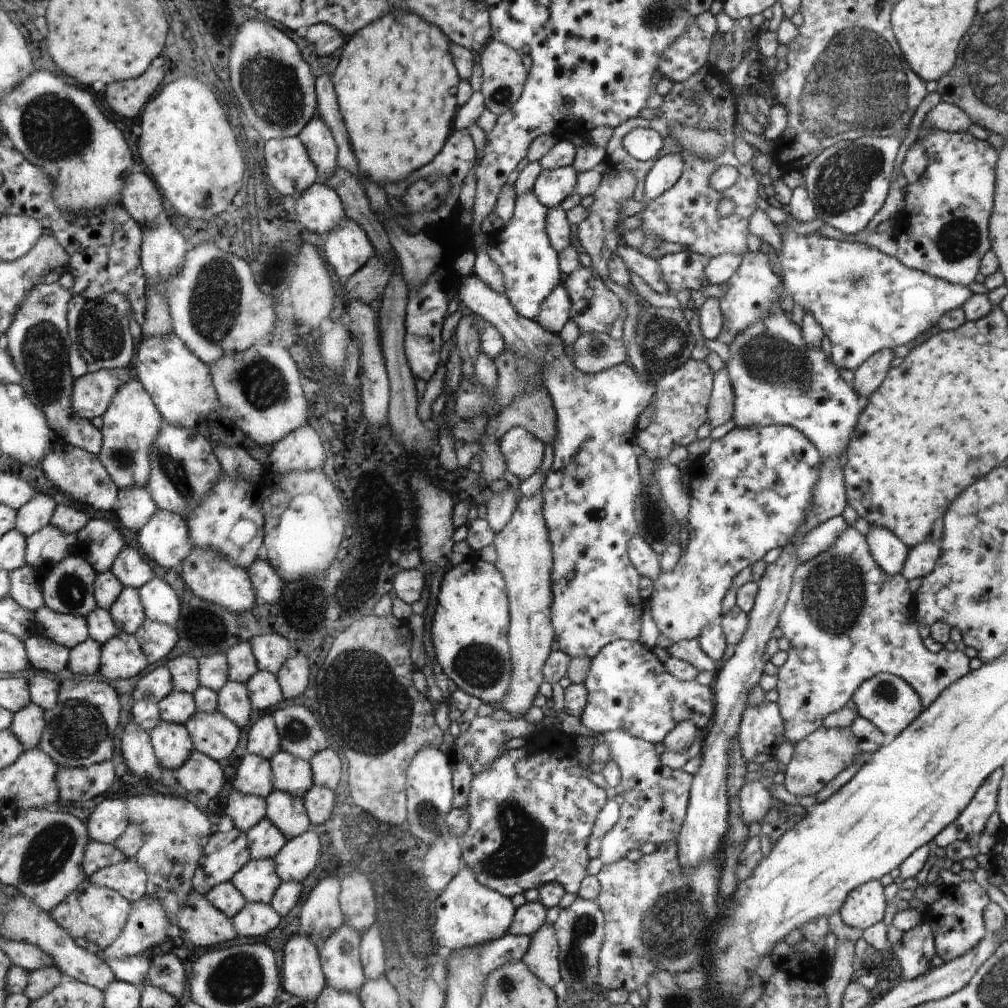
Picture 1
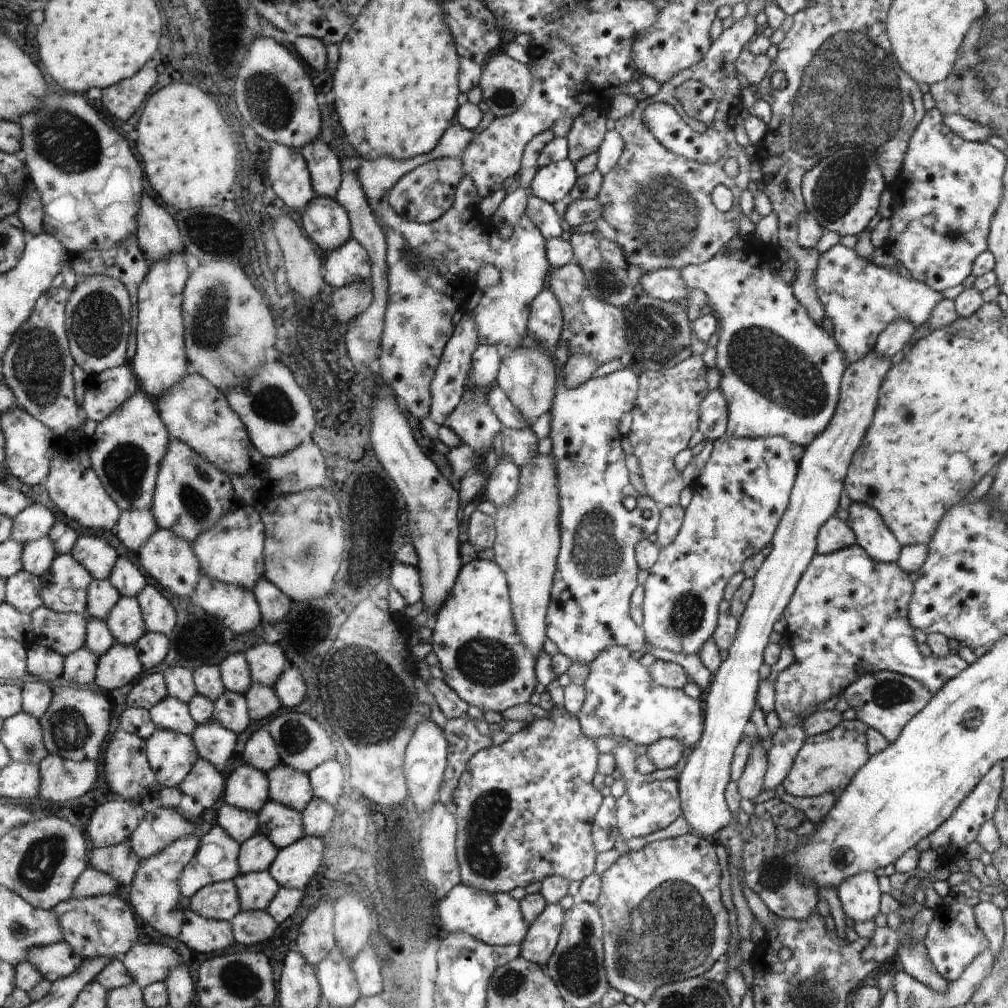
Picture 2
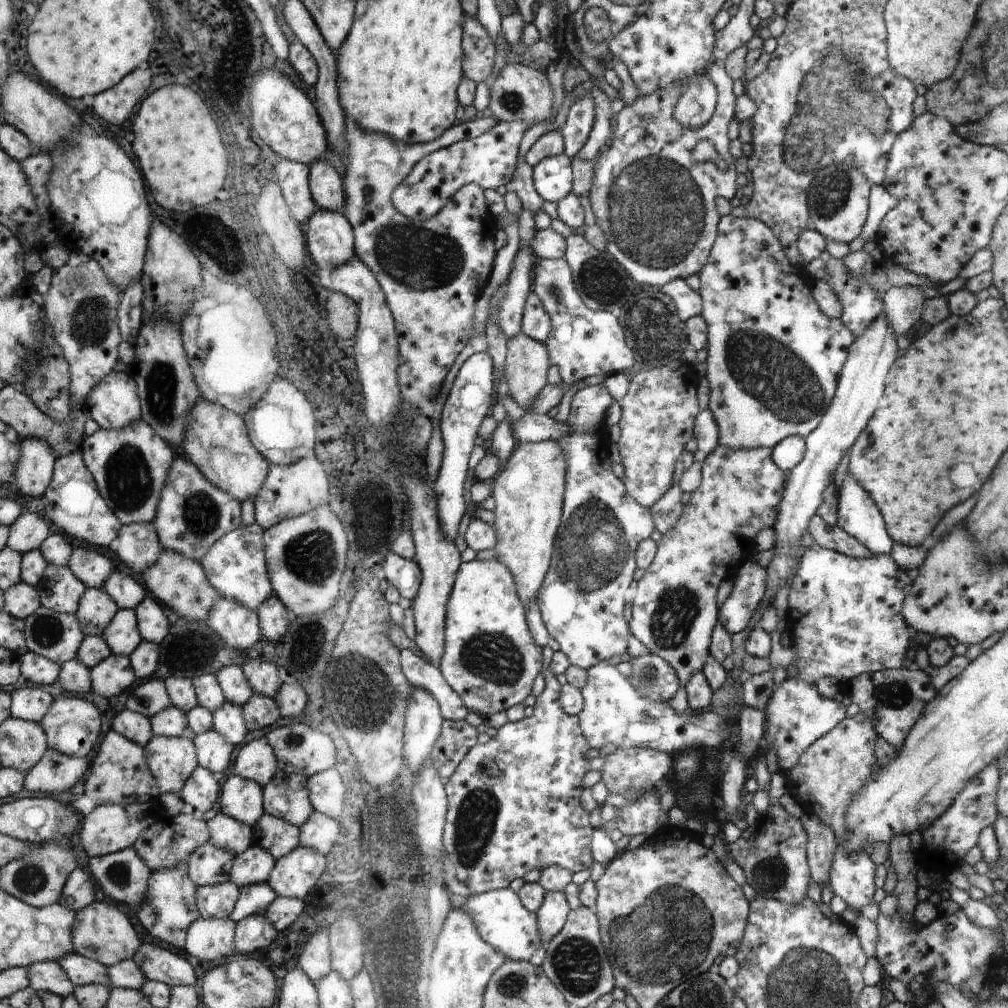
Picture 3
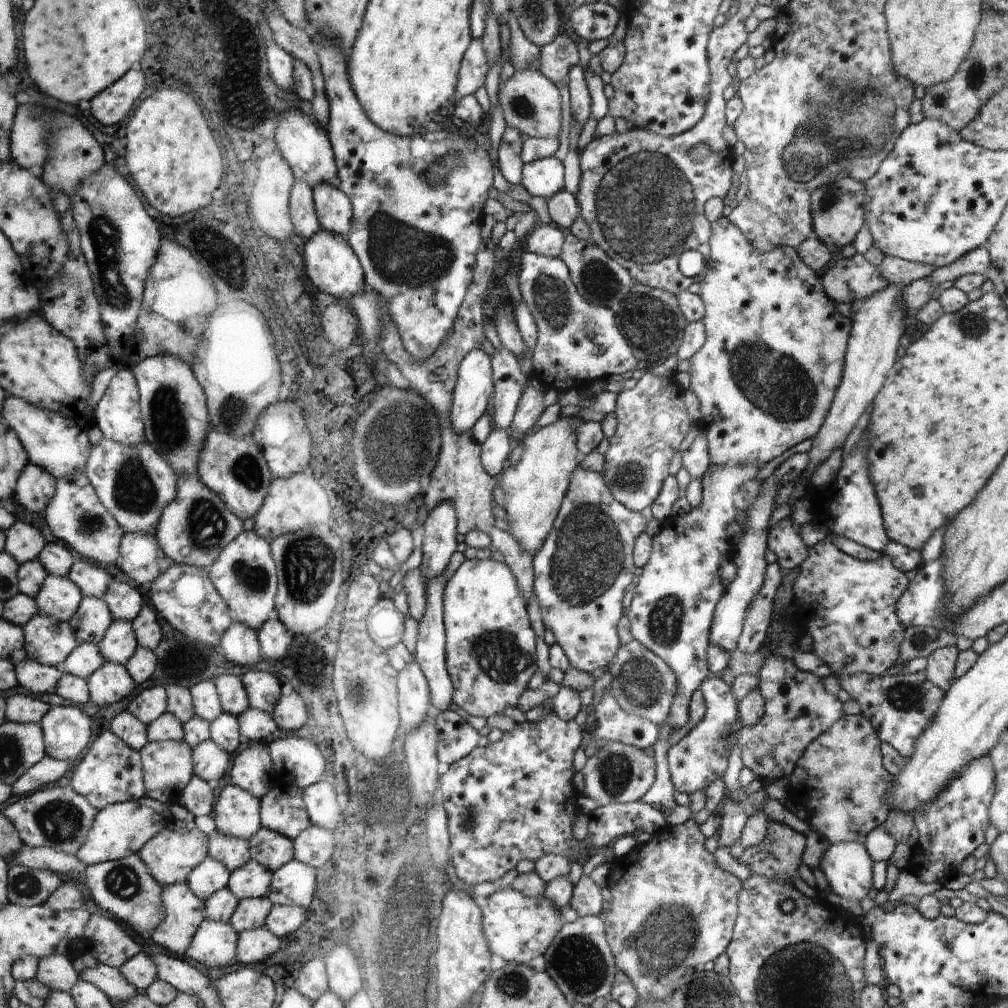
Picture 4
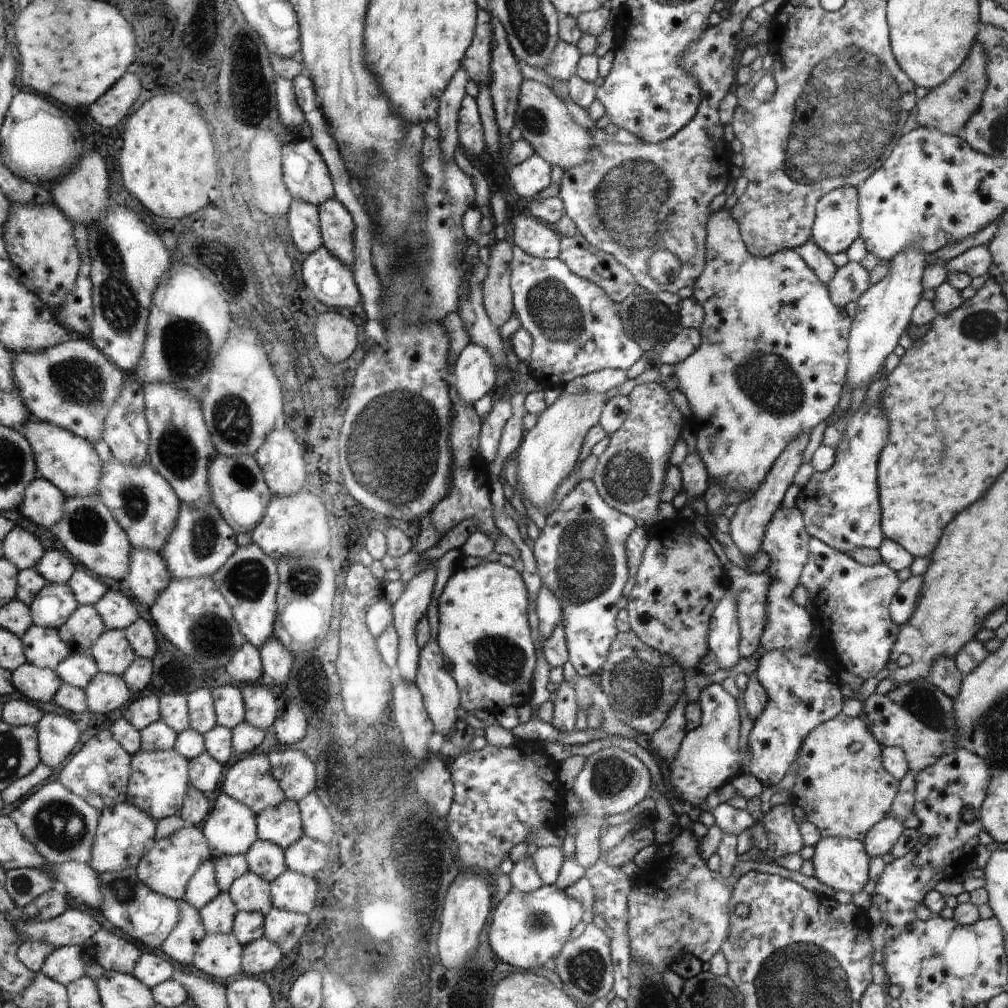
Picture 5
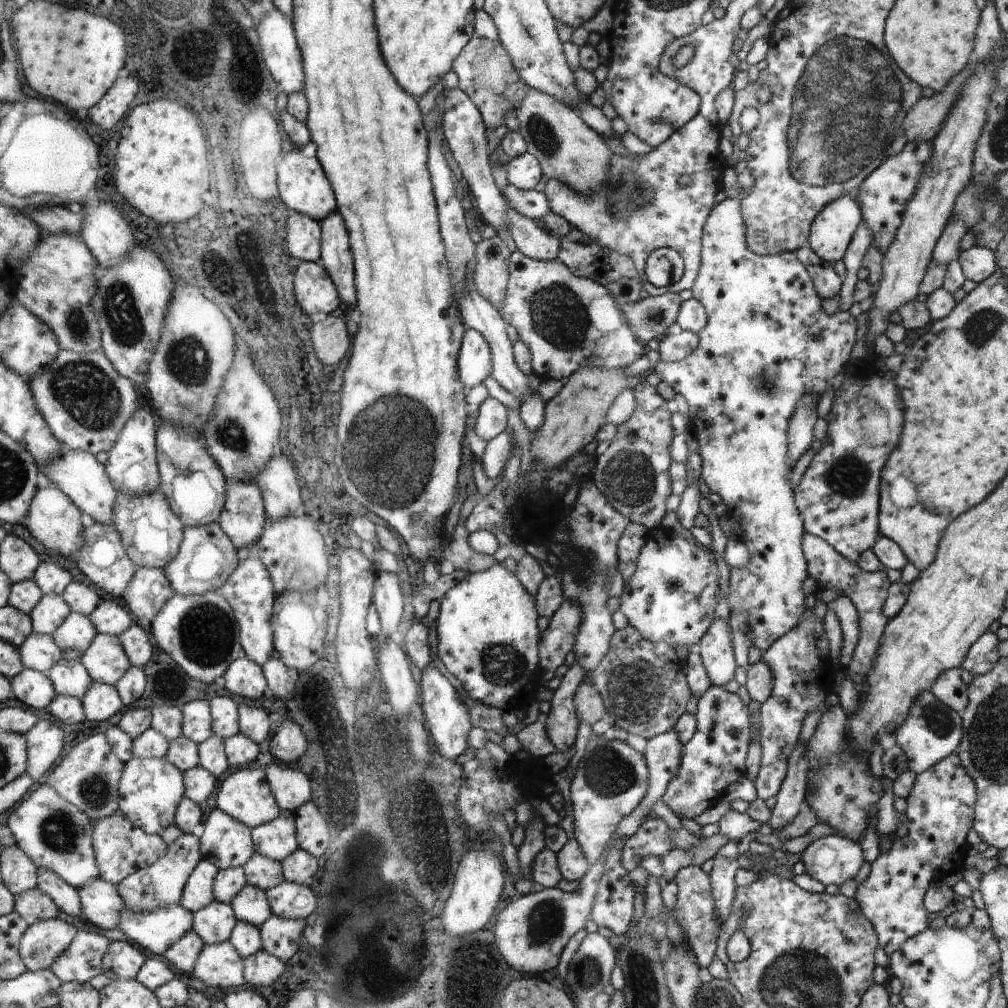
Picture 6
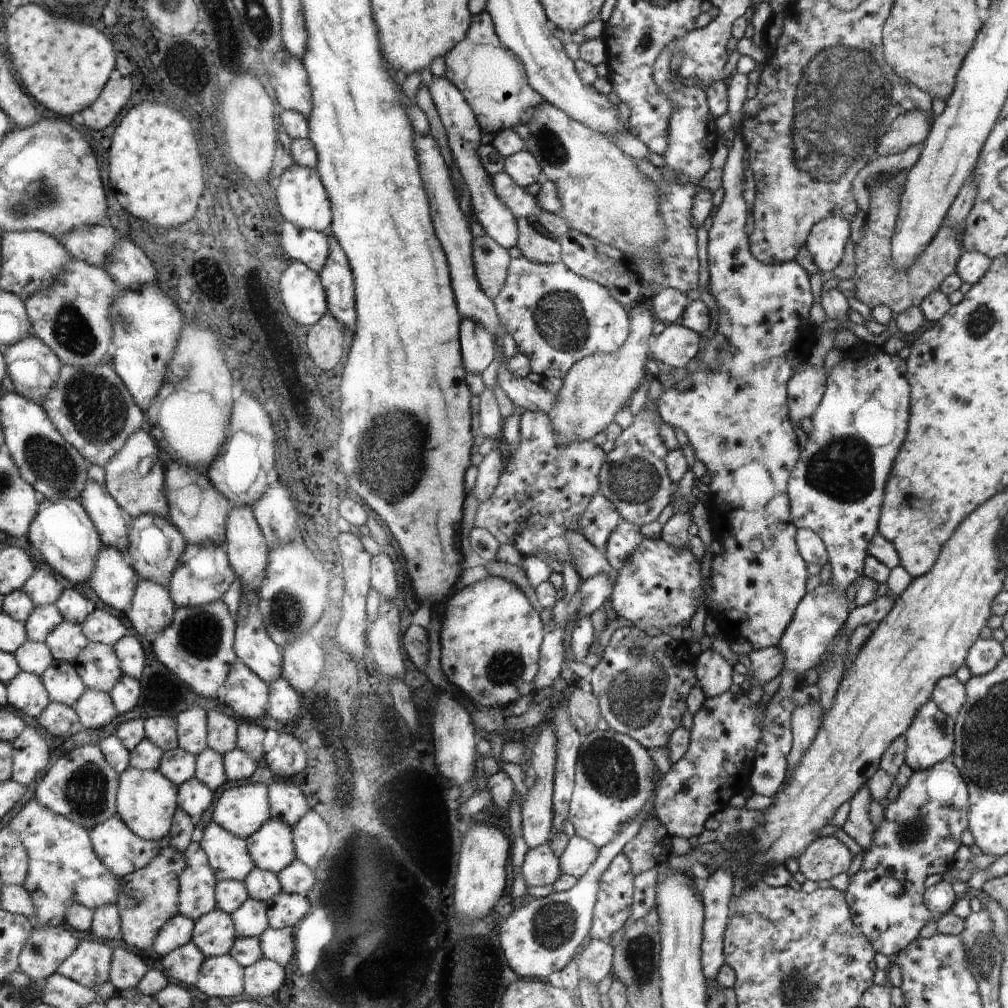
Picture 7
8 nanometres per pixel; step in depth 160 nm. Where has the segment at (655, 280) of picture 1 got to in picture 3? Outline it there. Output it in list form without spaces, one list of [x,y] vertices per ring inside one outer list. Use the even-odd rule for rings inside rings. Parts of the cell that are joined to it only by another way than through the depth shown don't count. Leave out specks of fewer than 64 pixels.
[[[674,279],[658,290],[671,298],[680,321],[686,322],[689,318],[701,314],[703,304],[700,293],[690,289],[684,279]]]

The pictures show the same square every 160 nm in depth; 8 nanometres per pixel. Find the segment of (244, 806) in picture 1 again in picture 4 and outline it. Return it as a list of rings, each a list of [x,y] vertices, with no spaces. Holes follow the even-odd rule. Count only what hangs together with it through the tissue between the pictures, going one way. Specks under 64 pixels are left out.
[[[216,827],[207,835],[210,837],[210,856],[218,862],[222,861],[229,873],[243,867],[252,859],[249,841],[224,836]]]

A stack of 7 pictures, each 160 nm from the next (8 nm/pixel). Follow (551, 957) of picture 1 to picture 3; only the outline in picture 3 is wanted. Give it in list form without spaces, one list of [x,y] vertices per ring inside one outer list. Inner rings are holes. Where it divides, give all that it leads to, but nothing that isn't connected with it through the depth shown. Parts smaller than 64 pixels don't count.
[[[563,891],[547,892],[537,910],[541,939],[549,941],[554,938],[562,930],[570,911]]]

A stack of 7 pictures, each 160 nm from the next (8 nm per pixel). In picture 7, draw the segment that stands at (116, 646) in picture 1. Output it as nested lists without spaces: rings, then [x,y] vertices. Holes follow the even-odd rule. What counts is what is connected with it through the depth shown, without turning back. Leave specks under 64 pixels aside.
[[[87,689],[79,702],[72,706],[83,721],[84,728],[102,728],[116,716],[115,703],[109,693]]]

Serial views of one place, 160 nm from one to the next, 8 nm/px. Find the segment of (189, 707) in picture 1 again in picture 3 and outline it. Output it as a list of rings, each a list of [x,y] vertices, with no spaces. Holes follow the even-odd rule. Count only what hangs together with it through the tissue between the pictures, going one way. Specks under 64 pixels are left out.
[[[172,704],[151,718],[151,728],[154,736],[192,739],[196,735],[188,724],[187,715]]]

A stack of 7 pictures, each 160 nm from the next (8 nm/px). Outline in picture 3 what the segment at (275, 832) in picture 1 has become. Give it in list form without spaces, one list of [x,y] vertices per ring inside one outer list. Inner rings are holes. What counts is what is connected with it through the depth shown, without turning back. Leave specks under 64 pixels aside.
[[[253,844],[246,851],[235,855],[230,871],[230,881],[240,887],[266,883],[275,868],[275,857]]]

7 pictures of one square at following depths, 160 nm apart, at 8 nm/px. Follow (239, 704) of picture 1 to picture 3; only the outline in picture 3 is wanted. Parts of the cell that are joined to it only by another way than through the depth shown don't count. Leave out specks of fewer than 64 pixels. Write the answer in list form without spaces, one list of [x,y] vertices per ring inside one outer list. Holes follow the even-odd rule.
[[[227,701],[222,707],[212,713],[214,717],[213,729],[221,734],[234,746],[244,742],[244,736],[249,732],[247,729],[242,707]]]

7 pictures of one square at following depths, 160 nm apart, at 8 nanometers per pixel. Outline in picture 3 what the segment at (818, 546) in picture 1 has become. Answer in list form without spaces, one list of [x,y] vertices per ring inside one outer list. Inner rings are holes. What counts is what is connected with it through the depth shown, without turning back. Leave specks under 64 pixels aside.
[[[814,515],[808,522],[807,531],[816,545],[844,553],[846,556],[870,558],[874,555],[857,538],[850,536],[838,525],[830,527],[819,515]]]

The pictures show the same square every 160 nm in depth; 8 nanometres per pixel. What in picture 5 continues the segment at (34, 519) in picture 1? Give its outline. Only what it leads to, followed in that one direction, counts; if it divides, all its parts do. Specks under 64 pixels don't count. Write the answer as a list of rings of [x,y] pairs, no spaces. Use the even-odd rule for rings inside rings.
[[[16,527],[3,540],[5,556],[10,559],[20,571],[37,567],[44,558],[44,544],[28,530]]]

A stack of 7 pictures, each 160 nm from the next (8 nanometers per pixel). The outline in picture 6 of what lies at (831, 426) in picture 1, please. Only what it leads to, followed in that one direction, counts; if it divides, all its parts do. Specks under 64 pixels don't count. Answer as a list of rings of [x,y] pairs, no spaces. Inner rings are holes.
[[[725,199],[718,205],[711,208],[711,214],[707,216],[707,222],[703,226],[702,238],[702,266],[699,268],[699,276],[691,288],[693,297],[699,300],[707,312],[707,325],[698,333],[699,343],[695,352],[689,354],[683,361],[669,363],[659,361],[651,372],[655,372],[662,382],[672,386],[676,393],[682,394],[689,406],[690,420],[696,426],[694,434],[698,441],[698,449],[702,458],[702,470],[699,475],[708,485],[709,492],[716,492],[726,504],[728,512],[733,517],[739,517],[741,523],[741,535],[737,540],[744,543],[750,552],[750,560],[743,568],[732,567],[728,584],[728,594],[726,600],[728,608],[731,610],[743,611],[749,620],[749,631],[753,644],[762,652],[770,648],[772,644],[778,642],[782,635],[786,635],[794,627],[798,626],[799,620],[804,614],[804,592],[802,592],[802,582],[808,578],[806,574],[805,553],[803,552],[803,536],[806,534],[806,526],[803,524],[803,517],[796,508],[790,478],[793,466],[789,463],[789,440],[787,439],[788,422],[790,416],[798,410],[799,400],[807,393],[814,393],[818,398],[825,391],[828,385],[833,385],[833,378],[836,373],[843,369],[850,369],[853,362],[857,359],[854,354],[856,344],[856,329],[858,324],[856,318],[852,317],[848,311],[836,312],[828,315],[823,311],[823,304],[815,289],[814,280],[810,280],[810,273],[807,267],[798,257],[798,252],[783,252],[777,255],[760,255],[753,253],[747,244],[745,226],[742,218],[742,204],[740,200]]]

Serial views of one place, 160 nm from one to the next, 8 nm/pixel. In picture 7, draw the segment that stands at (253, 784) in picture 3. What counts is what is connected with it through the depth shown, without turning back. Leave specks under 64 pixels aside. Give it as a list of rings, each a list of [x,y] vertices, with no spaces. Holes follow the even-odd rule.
[[[214,821],[205,827],[199,843],[218,881],[244,882],[256,867],[247,848],[247,840],[234,836]]]

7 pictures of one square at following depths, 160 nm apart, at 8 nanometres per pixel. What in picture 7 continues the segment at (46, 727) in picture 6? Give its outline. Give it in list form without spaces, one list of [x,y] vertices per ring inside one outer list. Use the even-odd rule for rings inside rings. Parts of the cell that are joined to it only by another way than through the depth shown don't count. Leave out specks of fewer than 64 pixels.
[[[27,726],[23,735],[14,742],[16,754],[13,779],[20,784],[30,786],[40,774],[44,774],[48,766],[50,750],[42,734],[42,729]]]

